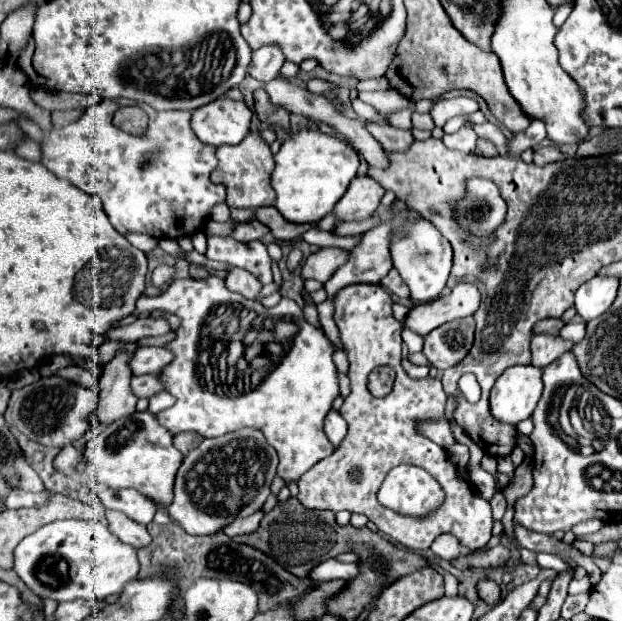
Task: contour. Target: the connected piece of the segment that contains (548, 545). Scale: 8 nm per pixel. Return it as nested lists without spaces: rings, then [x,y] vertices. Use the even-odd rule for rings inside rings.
[[[513,524],[513,530],[515,530],[517,542],[523,548],[533,550],[533,552],[555,554],[559,558],[569,558],[571,561],[574,560],[577,565],[583,566],[587,570],[589,580],[591,580],[593,586],[601,580],[601,570],[599,570],[599,566],[591,558],[575,550],[575,548],[571,548],[563,540],[557,540],[553,534],[539,534],[539,532],[533,532],[533,530],[529,530],[529,528],[521,526],[521,524]]]

